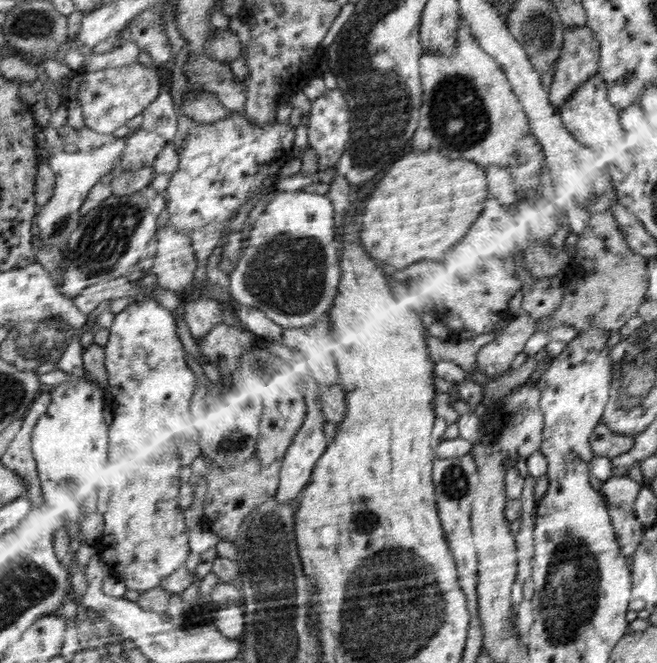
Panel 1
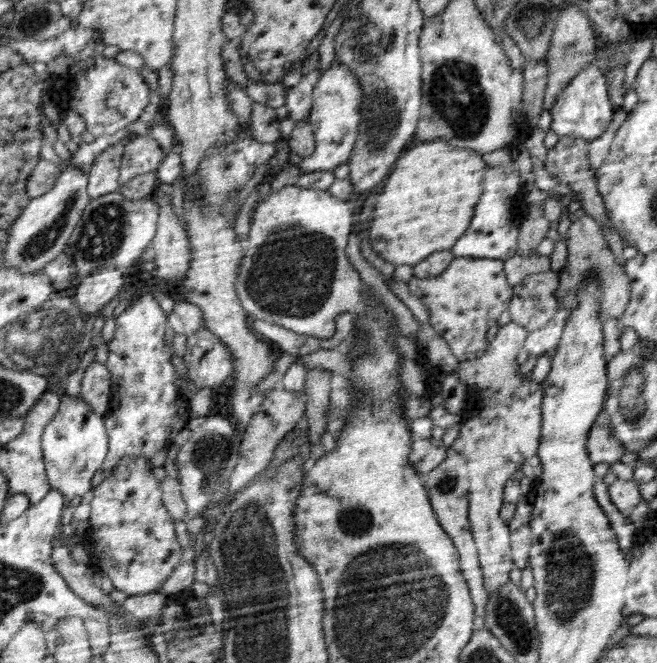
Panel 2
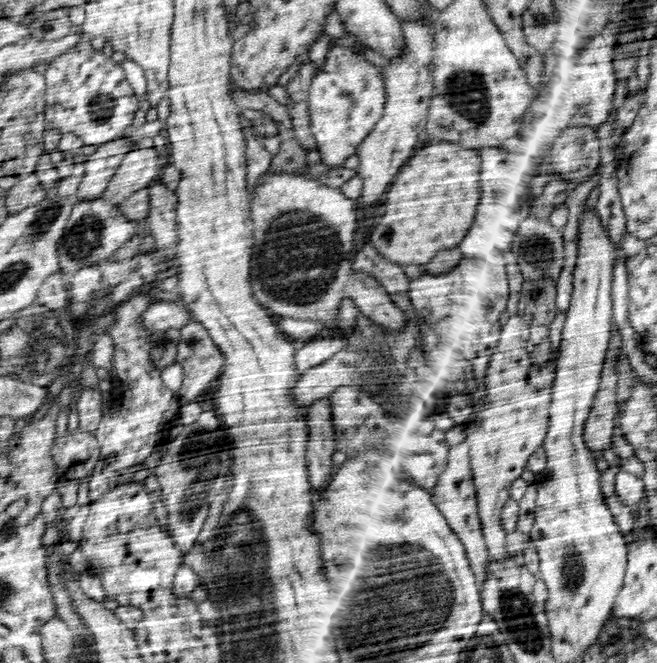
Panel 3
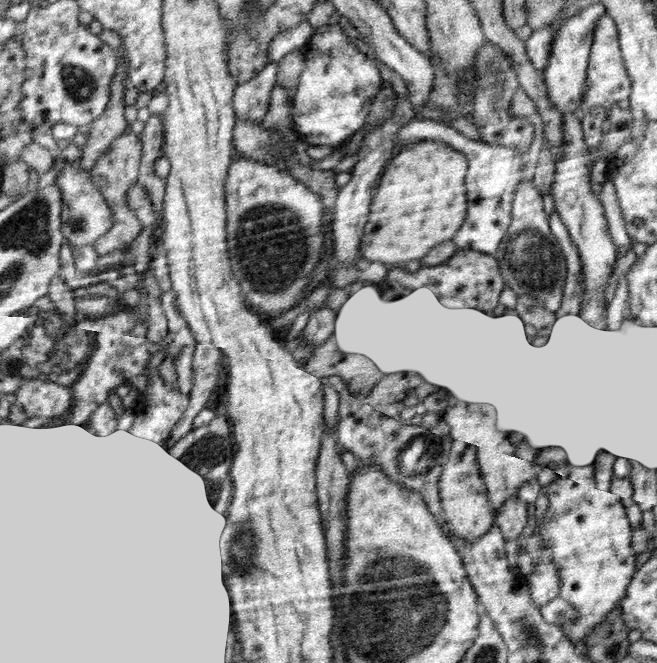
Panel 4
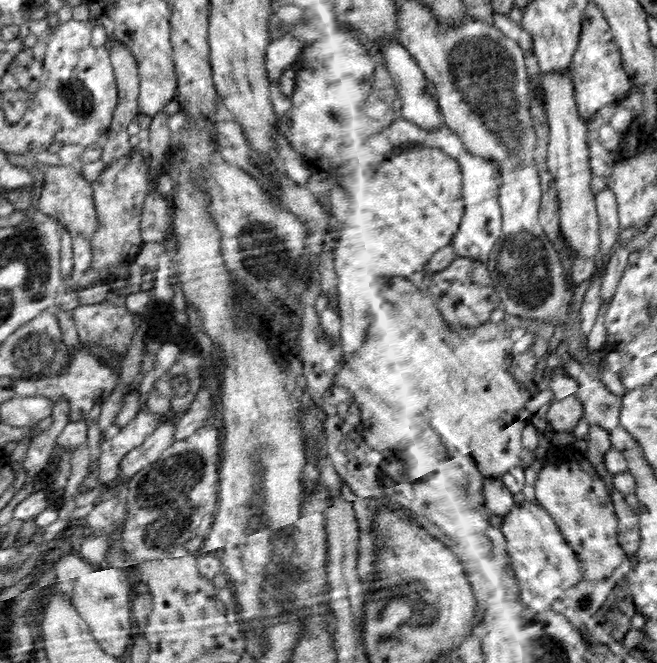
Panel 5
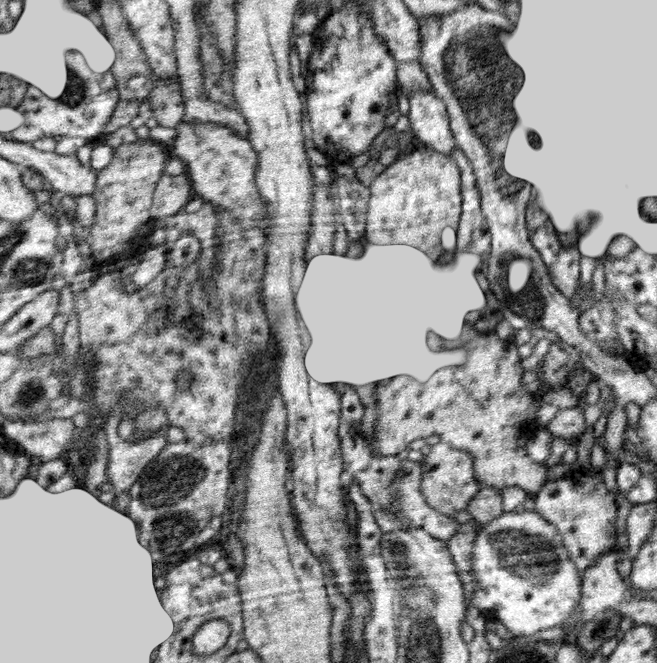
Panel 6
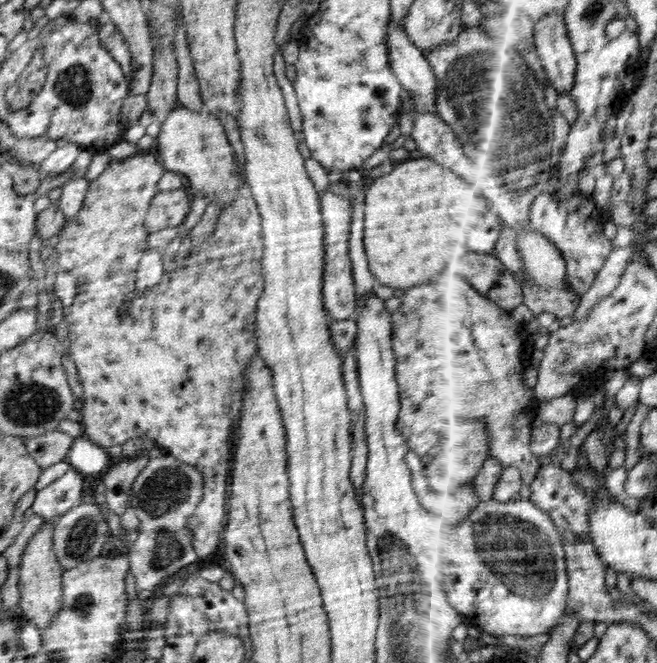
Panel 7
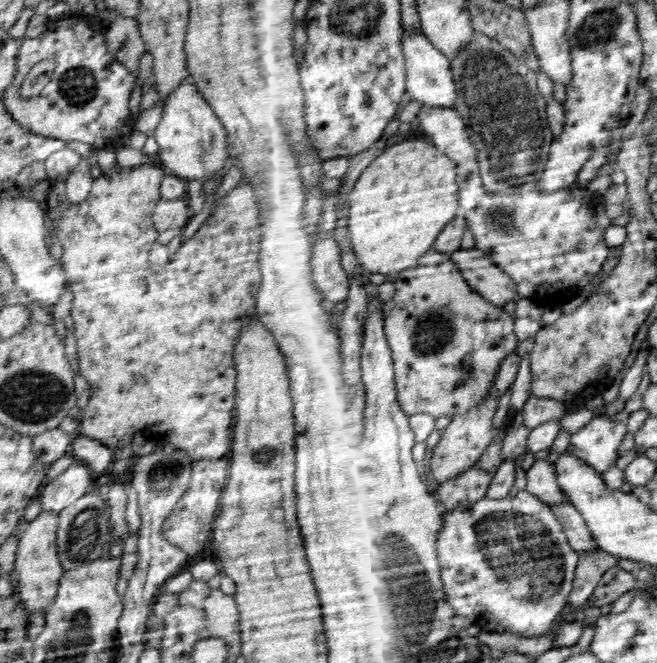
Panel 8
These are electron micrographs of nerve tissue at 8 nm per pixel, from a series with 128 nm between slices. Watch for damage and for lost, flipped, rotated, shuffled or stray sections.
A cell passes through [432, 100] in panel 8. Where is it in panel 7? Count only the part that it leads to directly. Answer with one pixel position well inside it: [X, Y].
[413, 68]

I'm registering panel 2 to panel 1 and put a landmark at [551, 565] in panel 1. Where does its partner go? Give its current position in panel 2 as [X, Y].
[548, 565]

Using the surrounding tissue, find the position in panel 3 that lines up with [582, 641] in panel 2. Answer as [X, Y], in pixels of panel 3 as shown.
[583, 637]

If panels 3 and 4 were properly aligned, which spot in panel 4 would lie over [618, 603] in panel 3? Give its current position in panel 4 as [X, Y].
[631, 614]

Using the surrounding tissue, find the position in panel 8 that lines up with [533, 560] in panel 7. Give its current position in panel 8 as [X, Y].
[539, 548]

